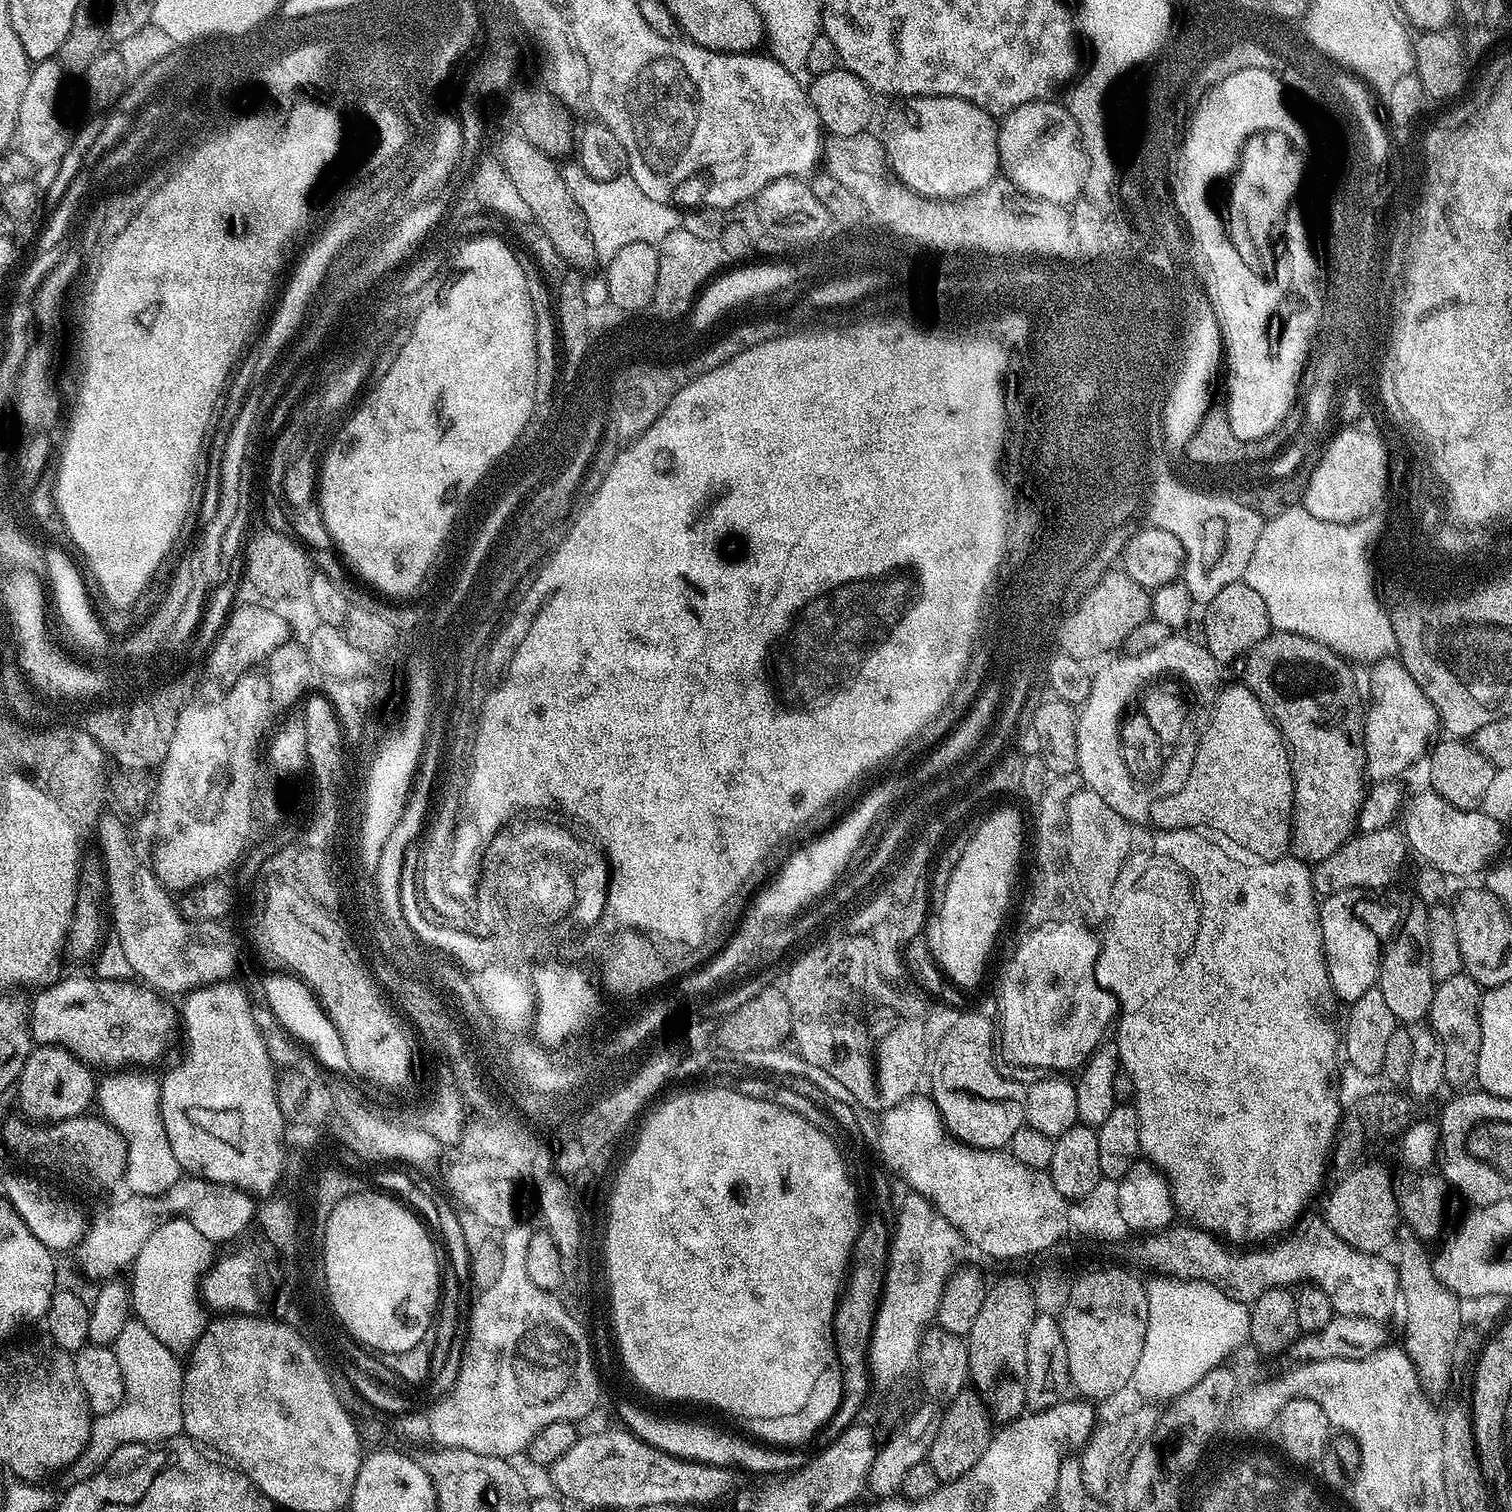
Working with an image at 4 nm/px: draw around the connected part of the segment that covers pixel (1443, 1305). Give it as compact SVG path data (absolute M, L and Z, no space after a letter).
M1407 1226L1397 1228L1396 1240L1398 1241L1398 1248L1400 1244L1400 1257L1395 1257L1394 1260L1396 1277L1400 1287L1398 1300L1402 1305L1402 1312L1404 1308L1404 1341L1402 1341L1402 1347L1412 1363L1417 1379L1420 1380L1421 1388L1427 1383L1429 1387L1443 1387L1444 1380L1451 1381L1451 1378L1447 1376L1447 1367L1449 1360L1452 1359L1453 1345L1456 1343L1457 1313L1462 1307L1462 1300L1437 1278L1433 1257L1428 1257L1428 1252L1424 1249L1427 1248L1425 1243L1412 1234L1411 1228Z

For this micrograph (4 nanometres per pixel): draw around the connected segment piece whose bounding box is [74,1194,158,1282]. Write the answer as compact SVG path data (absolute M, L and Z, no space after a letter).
M138 1194L129 1200L120 1200L113 1208L91 1217L84 1238L75 1249L74 1255L80 1259L81 1268L95 1282L111 1280L121 1275L120 1271L131 1269L136 1263L136 1256L146 1246L146 1238L154 1234L158 1220L148 1216L148 1194Z

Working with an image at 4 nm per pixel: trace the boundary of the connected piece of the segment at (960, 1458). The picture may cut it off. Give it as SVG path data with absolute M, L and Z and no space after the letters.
M963 1390L957 1396L949 1399L944 1416L939 1417L938 1423L932 1432L932 1443L928 1445L928 1455L926 1457L927 1467L932 1469L933 1476L937 1476L942 1482L956 1480L982 1454L986 1451L986 1446L992 1441L994 1431L994 1420L988 1411L988 1406L984 1402L983 1396L976 1390Z

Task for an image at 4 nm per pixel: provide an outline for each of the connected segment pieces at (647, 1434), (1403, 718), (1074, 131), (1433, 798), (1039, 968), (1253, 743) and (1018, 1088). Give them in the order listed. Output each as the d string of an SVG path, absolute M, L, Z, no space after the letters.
M622 1401L617 1403L615 1408L621 1422L624 1423L621 1425L633 1436L680 1460L696 1460L699 1464L713 1464L719 1468L733 1470L745 1468L748 1472L788 1474L793 1471L791 1451L781 1450L779 1447L761 1446L747 1435L737 1434L732 1430L723 1432L722 1429L715 1428L712 1424L703 1424L700 1420L679 1420L676 1416L659 1416L658 1413L651 1412L651 1407L634 1402Z
M1399 657L1379 658L1371 663L1369 670L1366 692L1370 694L1370 706L1366 708L1363 738L1365 775L1374 782L1397 779L1427 753L1432 736L1439 729L1437 711L1419 691Z
M1048 98L1026 102L1003 117L998 124L998 154L1003 175L1019 192L1023 192L1026 196L1033 196L1035 200L1068 206L1079 197L1076 188L1080 176L1076 173L1076 168L1082 168L1085 165L1084 156L1078 154L1082 138L1078 124L1071 116L1069 109L1063 103L1060 105L1051 104L1051 102L1052 100Z
M1425 790L1416 804L1409 803L1402 812L1402 831L1407 847L1421 856L1425 865L1432 865L1448 878L1483 873L1504 844L1501 821L1487 816L1481 810L1456 809L1438 793Z
M1080 922L1073 926L1052 924L1046 930L1028 936L1012 960L1002 986L1002 1013L996 1017L998 1052L1009 1067L1030 1066L1048 1072L1077 1069L1100 1047L1105 1039L1104 1031L1113 1027L1118 1013L1117 999L1103 989L1095 978L1100 941L1083 926Z
M1242 682L1217 691L1197 739L1194 762L1186 782L1174 793L1151 804L1147 819L1157 831L1175 832L1201 828L1229 838L1260 860L1283 859L1291 849L1293 776L1290 754L1280 729L1256 695Z
M966 1014L955 1017L953 1023L944 1032L944 1037L936 1044L930 1056L932 1062L932 1092L930 1099L936 1103L940 1117L944 1119L944 1127L962 1144L970 1144L974 1148L1003 1149L1014 1138L1014 1130L1025 1127L1024 1093L1025 1085L1015 1084L1003 1071L996 1069L992 1061L994 1056L994 1024L982 1014Z

